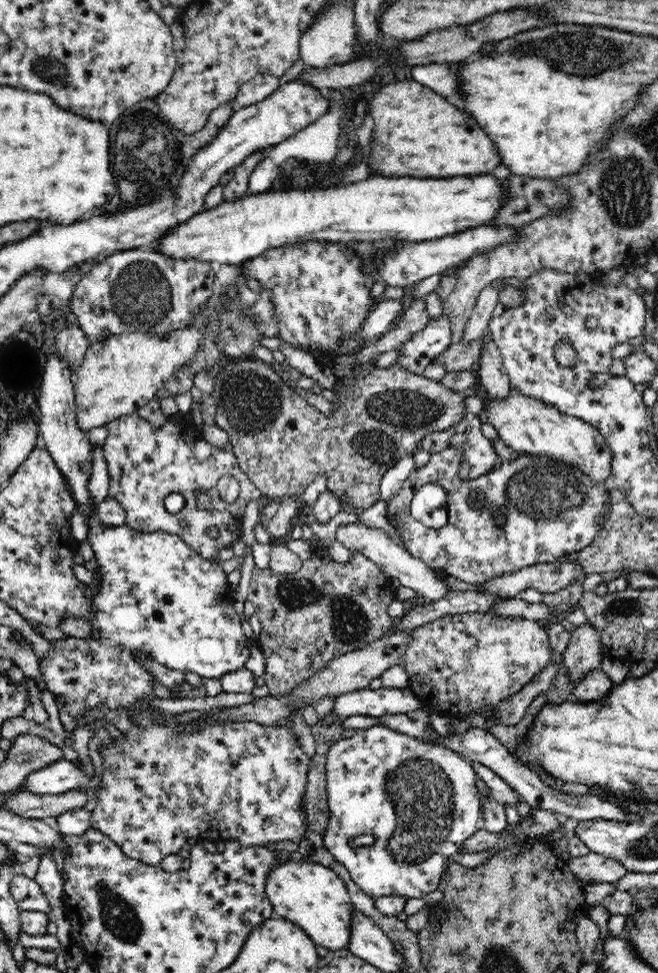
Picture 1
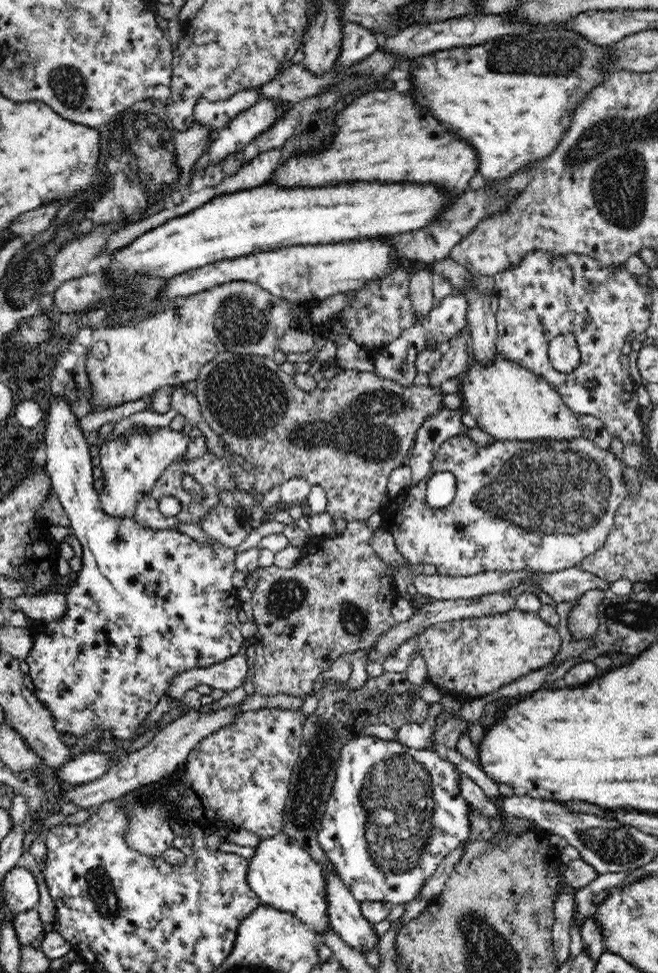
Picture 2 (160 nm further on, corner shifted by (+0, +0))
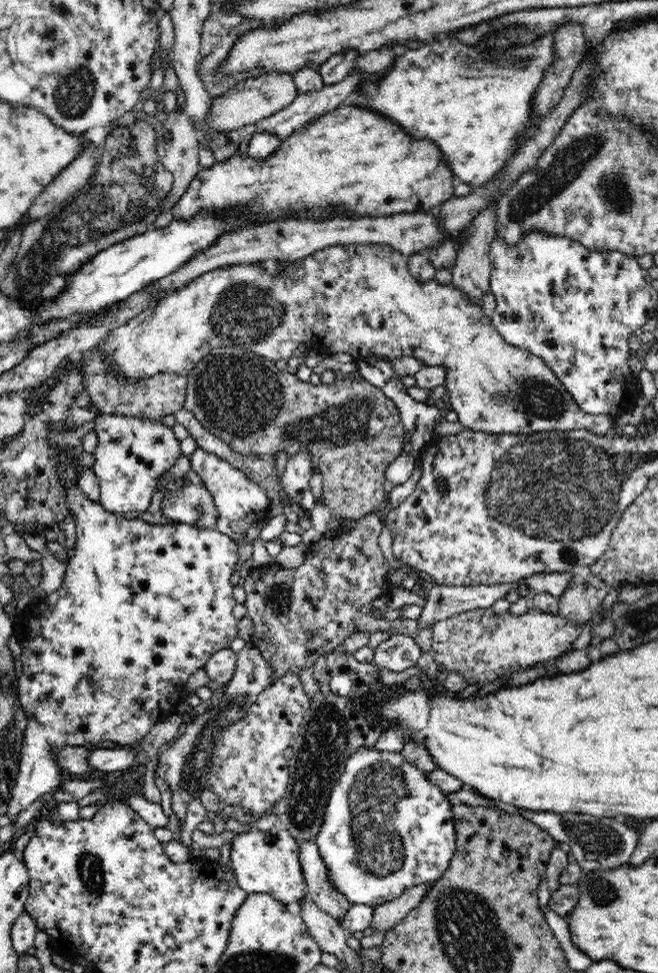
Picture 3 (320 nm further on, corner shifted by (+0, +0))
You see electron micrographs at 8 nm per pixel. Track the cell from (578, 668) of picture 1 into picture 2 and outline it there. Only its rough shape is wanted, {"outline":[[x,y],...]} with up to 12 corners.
{"outline":[[602,589],[575,599],[568,615],[573,638],[597,634],[598,604]]}

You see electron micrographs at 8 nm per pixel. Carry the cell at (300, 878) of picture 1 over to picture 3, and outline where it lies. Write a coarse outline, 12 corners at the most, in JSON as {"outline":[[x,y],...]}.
{"outline":[[280,824],[245,827],[230,860],[240,888],[308,896],[301,846]]}

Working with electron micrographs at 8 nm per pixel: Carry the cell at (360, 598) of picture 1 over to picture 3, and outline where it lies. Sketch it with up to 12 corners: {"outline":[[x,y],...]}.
{"outline":[[384,524],[308,545],[298,568],[244,578],[252,643],[272,683],[357,632],[430,652],[431,627],[380,620]]}

